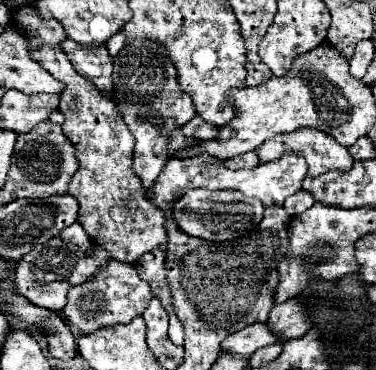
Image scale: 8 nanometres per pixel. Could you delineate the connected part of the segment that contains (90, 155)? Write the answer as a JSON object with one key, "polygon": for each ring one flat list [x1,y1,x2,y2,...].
{"polygon":[[41,45,29,51,29,55,67,85,61,93,59,109,63,109,65,115,63,133,71,145,75,145,75,157,79,161,79,169,69,185,69,195,79,201,81,227,121,263,135,263,143,253,165,245,165,213,147,199,141,179,131,169,135,137,129,133,115,103,73,69,59,45]]}

